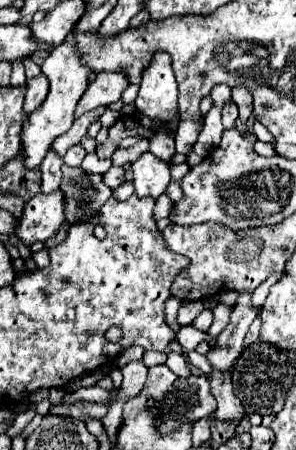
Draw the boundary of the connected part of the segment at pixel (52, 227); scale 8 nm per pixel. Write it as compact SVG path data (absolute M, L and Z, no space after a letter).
M56 189L48 195L38 193L24 205L24 215L20 219L16 235L26 245L32 245L36 241L44 243L52 239L62 225L64 225L64 193Z

